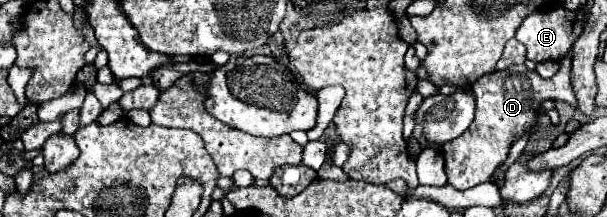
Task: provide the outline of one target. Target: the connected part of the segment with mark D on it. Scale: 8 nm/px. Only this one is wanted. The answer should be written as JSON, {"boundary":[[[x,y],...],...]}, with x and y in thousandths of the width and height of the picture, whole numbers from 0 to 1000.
{"boundary":[[[939,226],[936,253],[923,281],[923,318],[909,364],[890,364],[890,346],[883,327],[870,327],[863,300],[843,300],[834,327],[817,327],[817,336],[804,336],[804,346],[791,355],[778,392],[778,429],[784,447],[784,539],[781,539],[778,576],[758,631],[738,650],[728,677],[728,714],[731,714],[731,742],[735,742],[735,816],[738,816],[738,843],[748,871],[764,880],[764,871],[784,862],[791,843],[801,843],[811,816],[811,797],[817,788],[817,770],[837,724],[840,677],[857,631],[873,622],[886,585],[886,502],[890,502],[896,456],[929,465],[946,484],[946,419],[939,401],[939,281],[942,281],[942,253],[944,240]]]}

